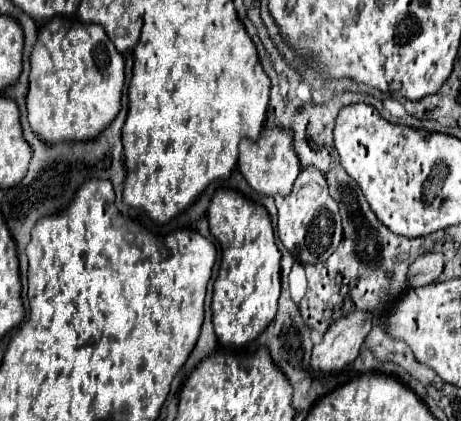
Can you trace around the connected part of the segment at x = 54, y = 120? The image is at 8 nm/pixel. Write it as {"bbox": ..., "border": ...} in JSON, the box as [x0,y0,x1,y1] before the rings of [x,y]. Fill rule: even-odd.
{"bbox":[28,16,124,142],"border":[[[56,16],[48,20],[34,44],[30,56],[30,88],[28,88],[28,122],[40,140],[56,142],[88,142],[94,140],[120,112],[120,98],[124,88],[124,58],[114,48],[104,28],[98,24],[80,24],[74,18]]]}

